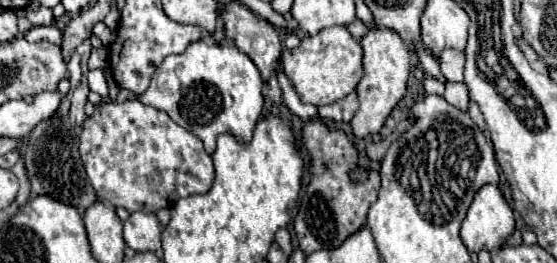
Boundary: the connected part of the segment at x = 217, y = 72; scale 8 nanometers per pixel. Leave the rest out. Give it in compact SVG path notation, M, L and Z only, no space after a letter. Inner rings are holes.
M197 40L197 42L191 42L183 54L167 56L163 60L163 64L153 74L153 80L151 80L147 92L143 92L139 96L139 100L147 106L167 112L175 124L193 132L205 144L207 154L213 154L215 140L219 134L233 134L239 140L249 142L253 128L255 128L255 124L261 116L261 110L263 110L263 92L261 90L263 90L261 74L259 74L257 66L253 64L253 60L245 52L241 52L233 44L217 46L217 44L211 44L205 40Z

